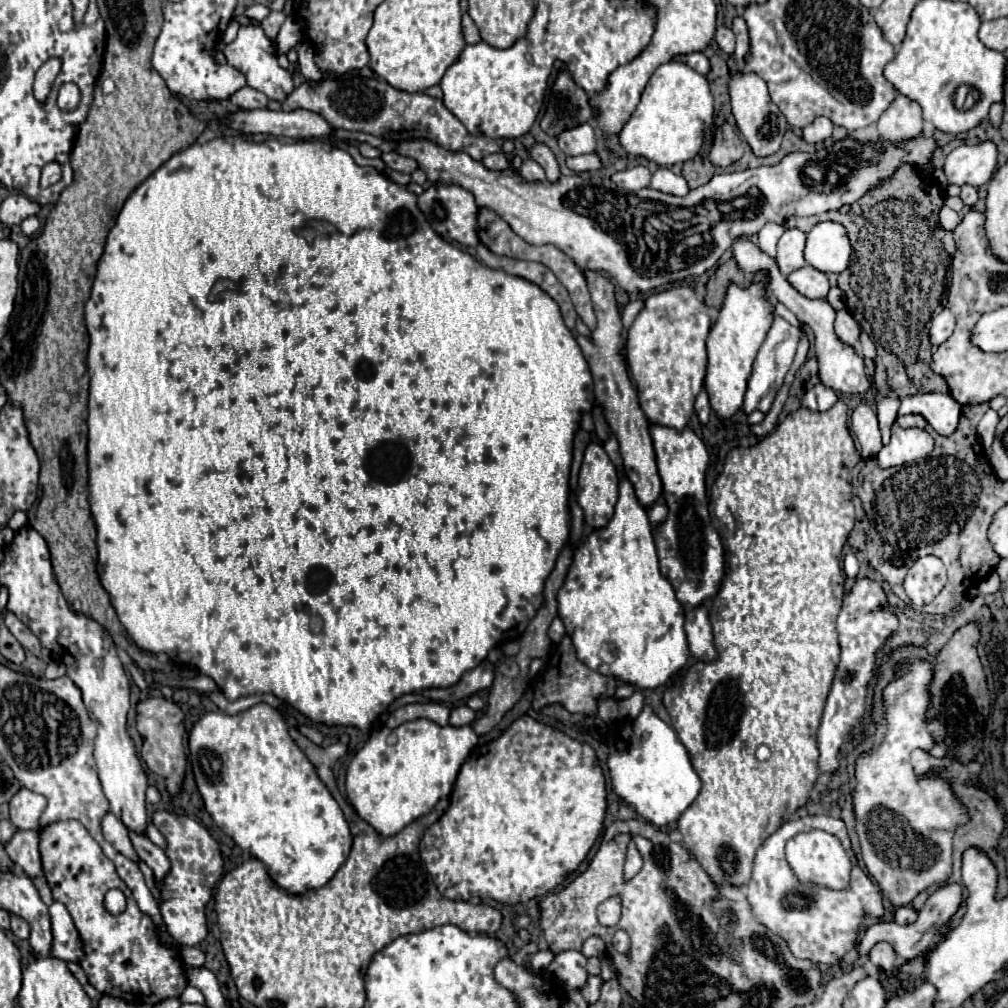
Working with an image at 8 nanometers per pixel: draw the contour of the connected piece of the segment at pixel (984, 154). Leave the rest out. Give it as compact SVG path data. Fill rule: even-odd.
M992 142L982 144L960 144L944 160L944 174L948 184L982 186L986 184L996 168L998 150Z

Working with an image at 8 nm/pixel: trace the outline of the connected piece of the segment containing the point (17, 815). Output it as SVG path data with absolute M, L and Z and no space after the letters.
M20 788L10 800L10 820L20 830L36 830L38 818L46 808L46 798L28 790Z

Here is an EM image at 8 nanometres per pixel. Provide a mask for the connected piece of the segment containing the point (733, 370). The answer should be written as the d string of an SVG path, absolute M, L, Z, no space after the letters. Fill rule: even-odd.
M756 274L748 288L730 284L720 316L714 322L706 340L708 370L706 370L704 388L710 398L710 406L720 420L732 418L742 408L746 384L752 372L752 362L772 322L772 306L764 296L764 282L766 276Z

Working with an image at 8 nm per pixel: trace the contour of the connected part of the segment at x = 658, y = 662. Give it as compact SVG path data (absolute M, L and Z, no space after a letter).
M626 474L622 476L618 490L616 510L608 526L594 530L574 552L572 568L568 570L564 586L558 592L558 616L566 626L566 634L574 642L576 654L580 654L580 662L588 668L620 678L640 690L658 688L670 682L670 678L688 664L690 650L684 632L684 608L676 598L672 584L660 574L648 514L638 502Z

